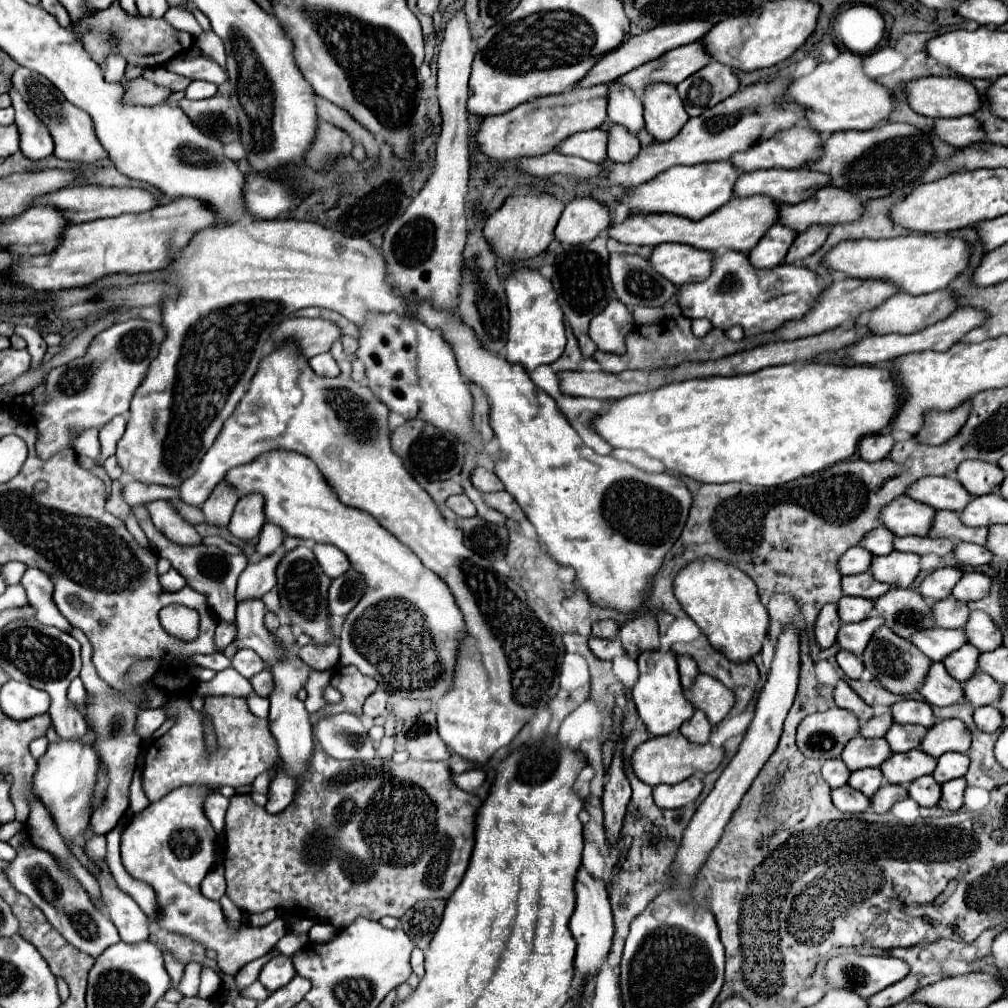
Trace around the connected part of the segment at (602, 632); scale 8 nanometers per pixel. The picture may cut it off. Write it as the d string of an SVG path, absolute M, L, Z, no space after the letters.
M604 619L604 621L598 621L598 623L592 625L592 635L594 637L612 639L612 637L616 637L616 633L618 633L618 625L612 619Z

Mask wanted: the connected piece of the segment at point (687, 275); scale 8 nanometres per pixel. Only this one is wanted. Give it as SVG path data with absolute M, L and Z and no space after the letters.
M662 243L650 255L652 267L676 287L704 281L712 273L714 253L682 243Z

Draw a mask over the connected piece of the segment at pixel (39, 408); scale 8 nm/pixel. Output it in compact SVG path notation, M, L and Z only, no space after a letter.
M128 319L124 323L116 323L112 327L108 327L106 331L98 333L88 351L84 353L84 357L78 357L62 367L56 367L48 373L46 379L46 389L48 389L48 403L37 404L32 409L32 416L35 416L35 425L38 429L38 437L36 443L36 451L42 459L52 457L52 453L58 453L60 449L70 447L70 437L72 437L72 429L74 427L96 427L96 425L106 425L112 417L116 415L126 415L130 411L130 401L132 395L136 391L136 387L140 385L140 381L144 379L144 373L150 365L150 361L156 357L160 341L164 339L164 329L158 323L150 323L144 319Z

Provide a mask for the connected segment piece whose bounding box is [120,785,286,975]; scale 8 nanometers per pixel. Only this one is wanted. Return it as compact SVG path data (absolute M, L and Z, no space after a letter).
M178 787L164 799L150 803L142 813L134 815L122 833L120 853L126 871L134 879L146 881L154 887L160 903L158 927L200 941L206 949L214 949L218 967L228 975L236 975L246 963L266 955L286 933L286 925L282 919L274 919L266 927L232 929L226 925L220 903L204 899L198 891L200 881L214 863L214 829L204 813L206 799L200 799L200 789L208 787Z

